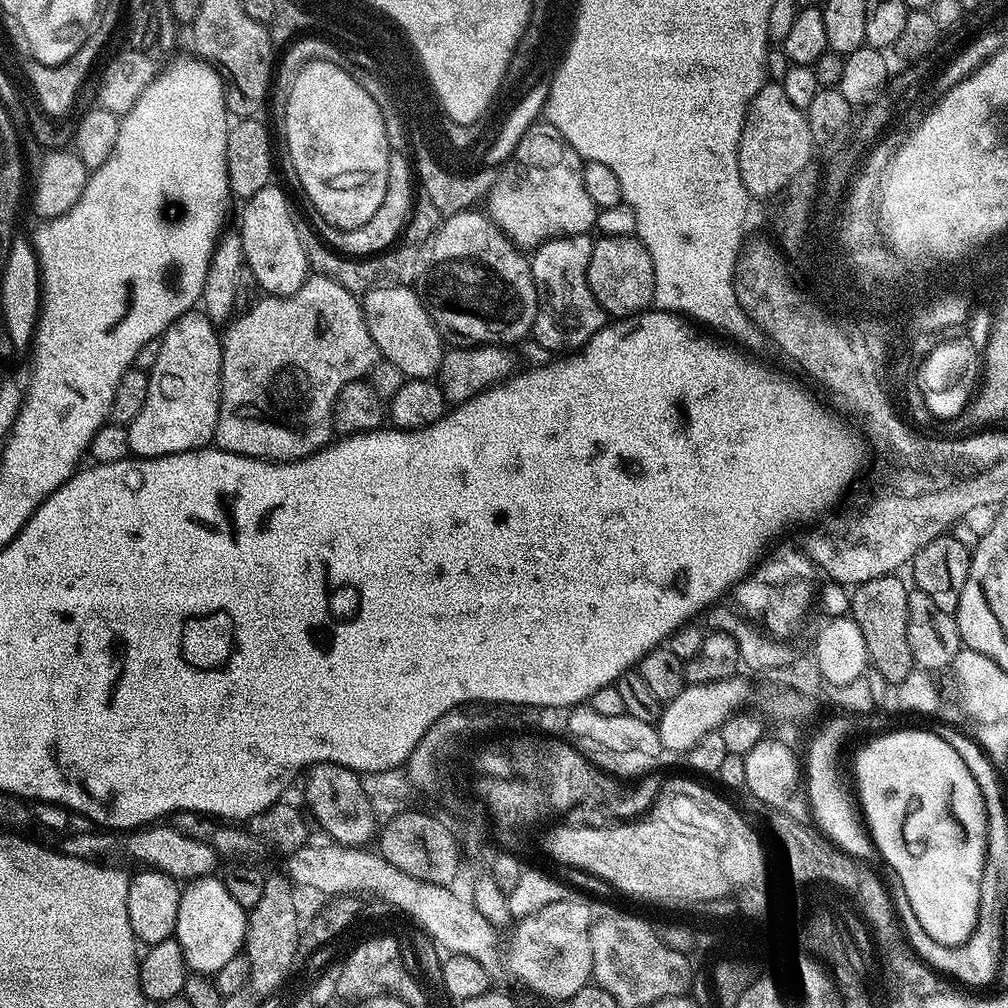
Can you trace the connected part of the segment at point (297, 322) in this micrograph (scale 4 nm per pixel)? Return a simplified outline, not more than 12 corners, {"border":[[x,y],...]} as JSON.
{"border":[[325,276],[222,332],[215,447],[301,460],[381,359]]}

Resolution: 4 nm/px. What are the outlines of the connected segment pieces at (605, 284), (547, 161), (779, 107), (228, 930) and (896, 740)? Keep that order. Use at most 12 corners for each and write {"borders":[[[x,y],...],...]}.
{"borders":[[[600,236],[588,285],[609,317],[653,307],[636,236]],[[532,124],[486,215],[520,250],[582,236],[598,209],[584,161]],[[783,83],[750,102],[738,146],[749,197],[772,198],[814,160]],[[223,879],[183,885],[174,939],[189,969],[241,955],[248,913]],[[935,731],[857,752],[875,851],[926,934],[966,943],[984,799]]]}

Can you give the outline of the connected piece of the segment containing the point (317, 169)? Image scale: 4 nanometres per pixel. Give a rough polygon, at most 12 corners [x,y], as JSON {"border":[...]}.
{"border":[[341,65],[294,78],[296,180],[337,230],[386,198],[383,116]]}

